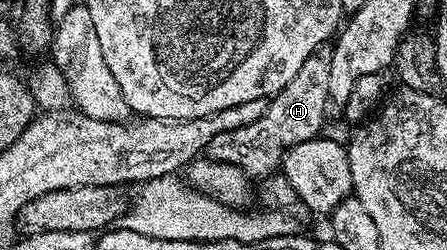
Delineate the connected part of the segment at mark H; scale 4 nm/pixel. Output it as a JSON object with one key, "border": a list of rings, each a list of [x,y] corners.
{"border":[[[313,54],[308,58],[305,66],[297,70],[297,78],[270,97],[267,112],[261,118],[249,122],[249,126],[237,126],[237,130],[225,130],[217,134],[217,138],[209,142],[206,159],[237,166],[249,178],[270,177],[280,167],[281,157],[287,149],[316,139],[323,132],[323,110],[329,104],[329,66],[327,60],[321,57]]]}

